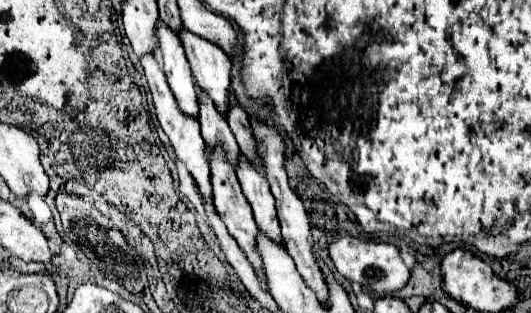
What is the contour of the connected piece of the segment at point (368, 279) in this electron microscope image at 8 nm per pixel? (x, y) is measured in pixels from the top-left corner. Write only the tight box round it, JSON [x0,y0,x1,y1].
[329,237,409,297]

